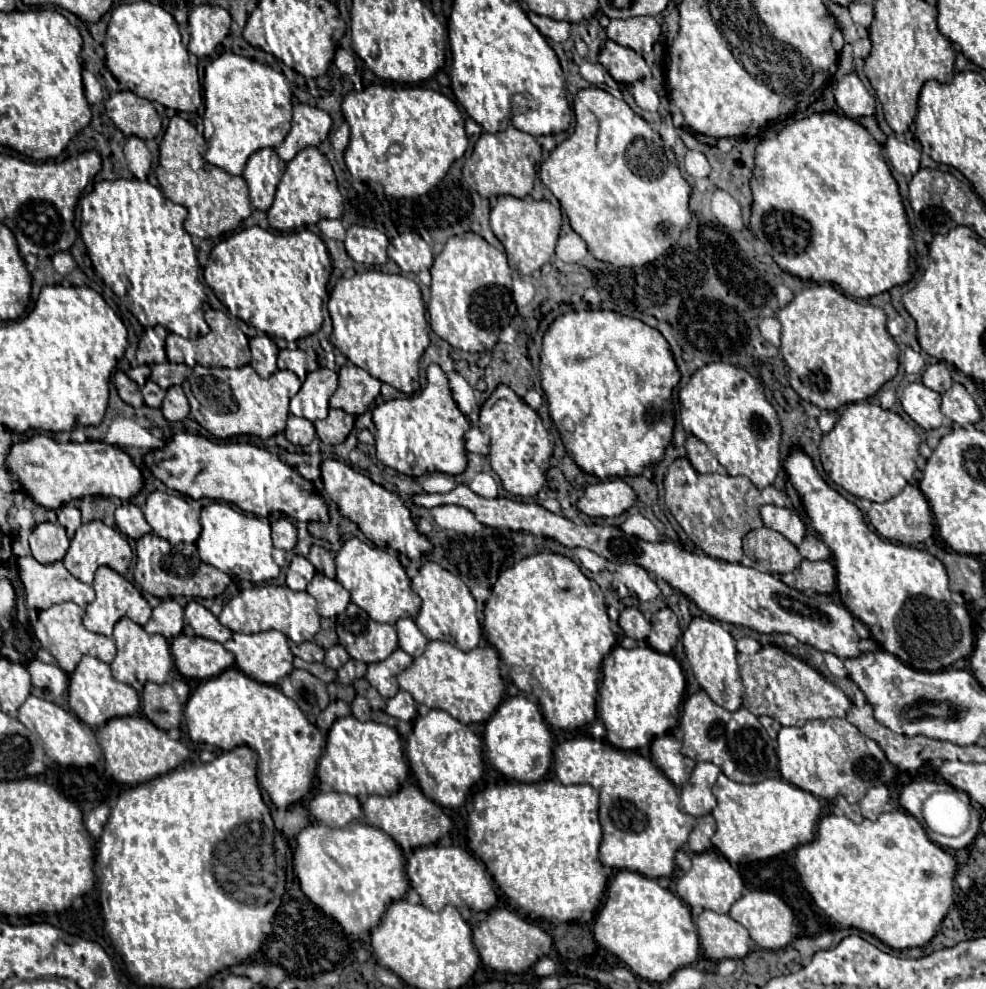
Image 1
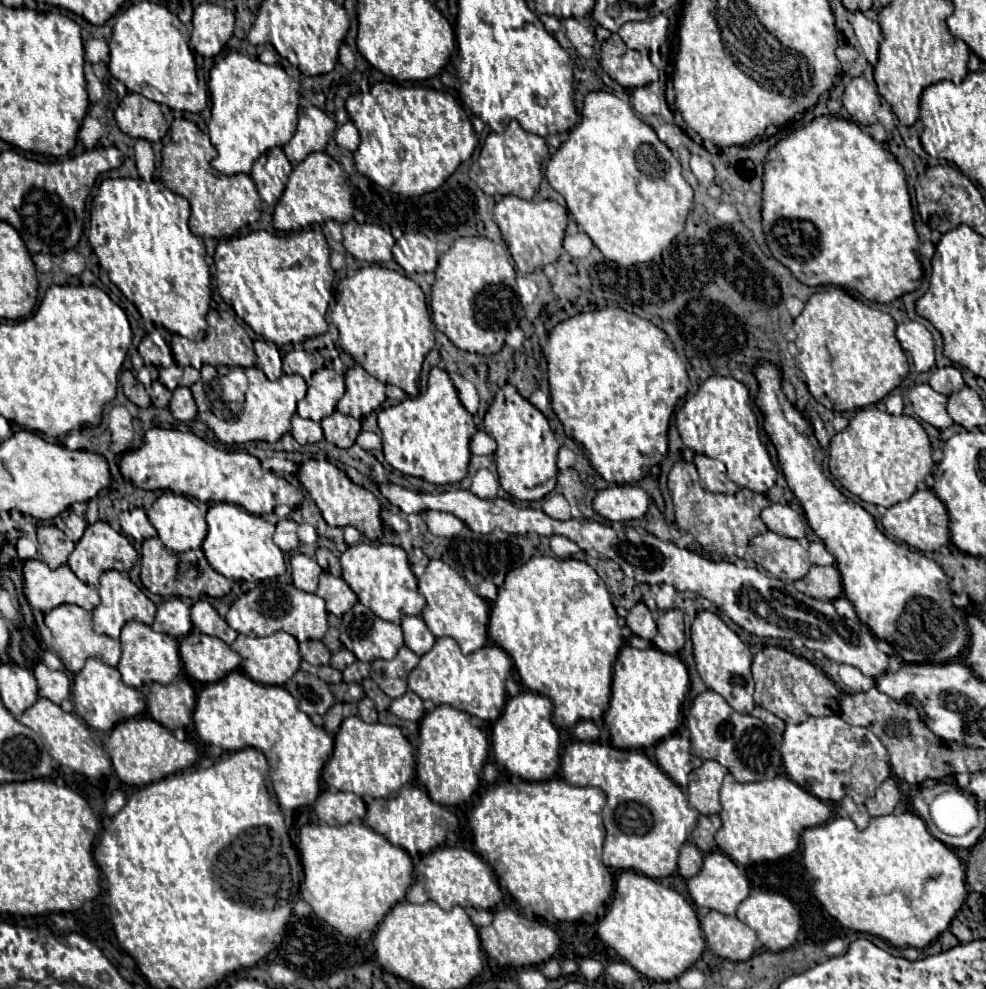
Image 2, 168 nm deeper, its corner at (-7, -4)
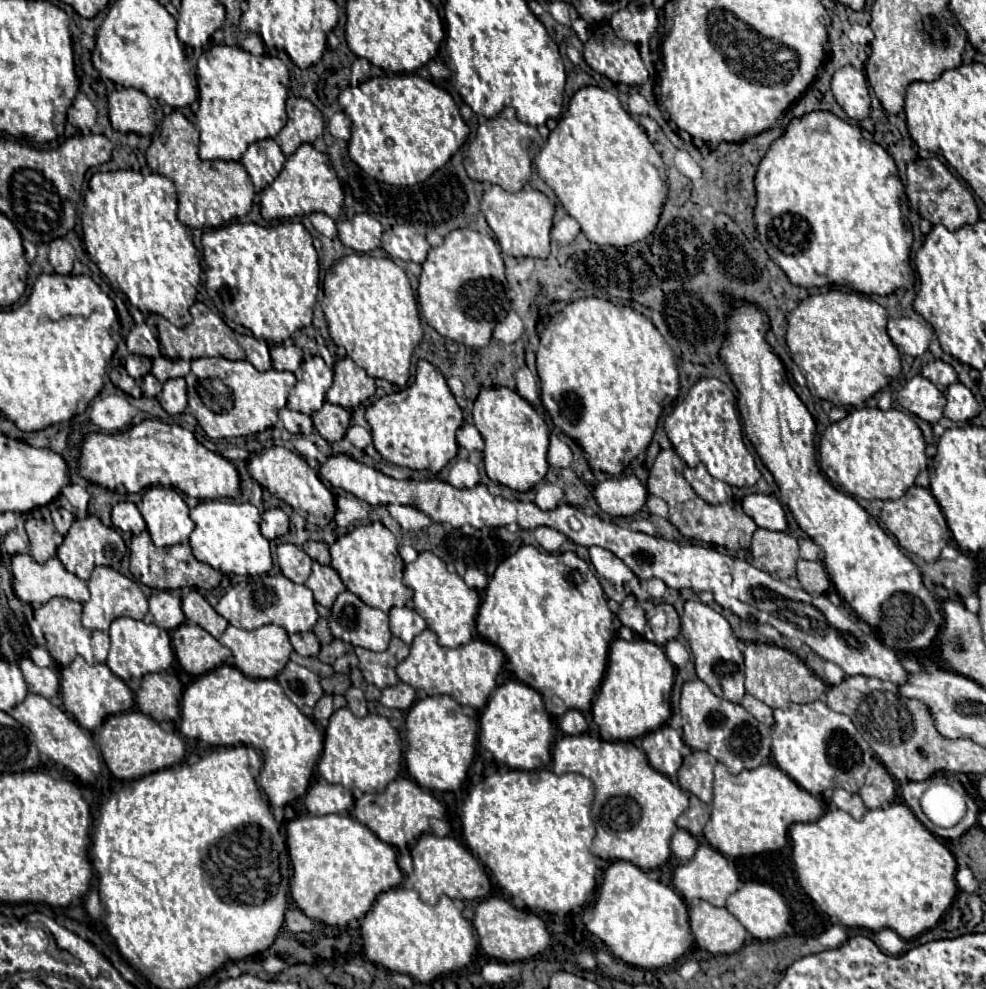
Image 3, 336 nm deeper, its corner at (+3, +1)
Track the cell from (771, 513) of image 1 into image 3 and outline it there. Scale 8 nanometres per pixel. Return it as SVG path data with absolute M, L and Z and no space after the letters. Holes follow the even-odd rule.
M758 493L746 495L742 499L742 509L762 529L770 529L770 531L786 529L784 509L774 495L758 495Z

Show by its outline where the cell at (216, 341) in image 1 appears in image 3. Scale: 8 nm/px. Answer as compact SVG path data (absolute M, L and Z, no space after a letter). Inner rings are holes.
M194 303L190 307L192 323L178 329L166 319L158 321L158 343L160 343L160 353L170 359L184 359L191 361L198 357L224 357L224 359L246 359L244 349L238 345L234 331L222 321L222 317L214 311L210 311L204 303Z

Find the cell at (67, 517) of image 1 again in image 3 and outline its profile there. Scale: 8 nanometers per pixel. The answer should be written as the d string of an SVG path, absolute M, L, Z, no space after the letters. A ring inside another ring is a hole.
M64 507L54 508L51 511L51 516L54 519L54 527L60 535L66 535L75 520L74 515L64 509Z

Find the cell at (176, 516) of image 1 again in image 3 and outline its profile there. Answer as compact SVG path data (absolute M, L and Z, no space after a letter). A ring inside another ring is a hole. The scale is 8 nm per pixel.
M150 487L138 509L156 547L188 543L188 537L194 531L194 521L188 515L188 505L174 489Z

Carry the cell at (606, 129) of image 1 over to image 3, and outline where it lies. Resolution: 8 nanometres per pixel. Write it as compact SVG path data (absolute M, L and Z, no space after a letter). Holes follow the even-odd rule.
M582 87L570 99L568 111L558 127L546 139L546 145L534 159L538 175L552 187L564 209L580 223L582 233L596 245L624 247L648 237L658 223L662 205L668 195L668 179L660 153L648 135L620 105L618 97L600 87Z

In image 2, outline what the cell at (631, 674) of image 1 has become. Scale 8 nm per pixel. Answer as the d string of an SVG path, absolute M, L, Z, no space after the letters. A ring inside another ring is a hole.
M624 646L614 666L610 708L604 714L604 724L610 730L612 744L622 750L642 750L682 728L682 704L688 686L688 670L678 656L666 654L658 648L638 650Z

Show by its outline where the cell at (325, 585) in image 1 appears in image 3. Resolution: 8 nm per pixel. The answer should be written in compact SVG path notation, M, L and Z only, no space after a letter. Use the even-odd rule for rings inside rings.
M320 563L312 565L312 575L308 577L306 587L312 589L316 603L320 603L324 607L332 607L334 599L342 591L346 591L338 573L330 565L320 565Z

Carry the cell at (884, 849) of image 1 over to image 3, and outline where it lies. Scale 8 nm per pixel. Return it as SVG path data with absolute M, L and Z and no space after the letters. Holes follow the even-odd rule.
M900 803L886 809L870 809L860 821L840 809L826 811L812 823L794 823L790 827L790 843L798 883L832 924L872 931L892 929L902 939L912 939L938 923L958 891L952 853Z

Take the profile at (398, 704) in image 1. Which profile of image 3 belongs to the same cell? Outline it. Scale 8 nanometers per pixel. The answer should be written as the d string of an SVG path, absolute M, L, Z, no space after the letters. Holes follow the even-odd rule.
M398 683L394 687L386 687L382 689L382 697L380 697L380 703L386 705L386 707L394 707L394 709L400 709L400 711L406 711L410 709L410 705L414 703L416 699L416 691L406 685L406 683Z

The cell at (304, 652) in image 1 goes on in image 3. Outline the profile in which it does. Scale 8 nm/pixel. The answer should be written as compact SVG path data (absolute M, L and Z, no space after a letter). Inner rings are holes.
M306 631L306 633L298 633L296 637L290 639L294 651L298 655L304 655L304 657L314 657L318 655L320 651L320 641L316 639L316 635L312 631Z

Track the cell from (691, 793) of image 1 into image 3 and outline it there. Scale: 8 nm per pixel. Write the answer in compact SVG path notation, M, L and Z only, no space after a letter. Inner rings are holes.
M692 751L684 757L684 765L678 771L678 783L684 791L696 795L704 803L712 803L712 769L716 759L706 751Z

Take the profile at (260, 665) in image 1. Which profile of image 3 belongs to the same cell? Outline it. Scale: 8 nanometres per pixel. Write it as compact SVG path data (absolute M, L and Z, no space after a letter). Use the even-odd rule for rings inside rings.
M228 625L220 637L220 643L232 651L236 669L240 669L246 677L252 677L252 679L274 679L284 669L284 665L288 663L290 653L292 653L288 635L278 625L264 625L254 631L246 631L246 629Z

